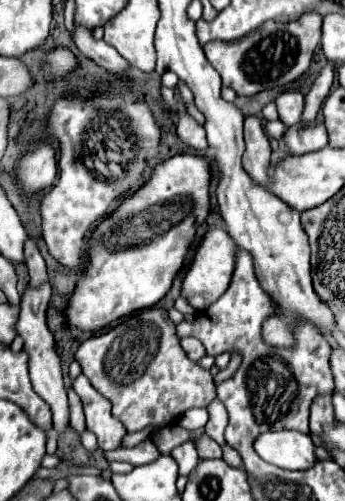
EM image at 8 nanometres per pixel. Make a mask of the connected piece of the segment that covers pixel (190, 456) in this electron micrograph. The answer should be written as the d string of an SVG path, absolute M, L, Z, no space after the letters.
M192 440L176 446L172 450L172 456L178 462L178 468L180 468L178 474L180 476L188 476L196 468L196 464L198 464L198 452L196 452L196 446L194 446Z

